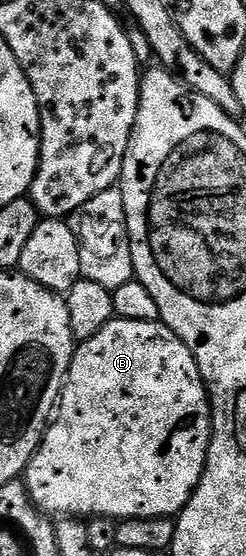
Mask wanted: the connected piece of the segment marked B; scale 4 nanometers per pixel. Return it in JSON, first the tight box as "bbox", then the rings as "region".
{"bbox":[25,319,211,521],"region":[[[113,319],[93,339],[82,342],[76,348],[63,391],[59,394],[59,404],[53,420],[39,450],[31,456],[25,470],[27,494],[40,513],[51,519],[110,519],[119,521],[151,521],[154,517],[178,518],[183,508],[199,486],[203,468],[207,466],[207,452],[211,446],[211,402],[207,396],[207,386],[199,373],[197,363],[185,347],[183,340],[162,321],[125,321]]]}

